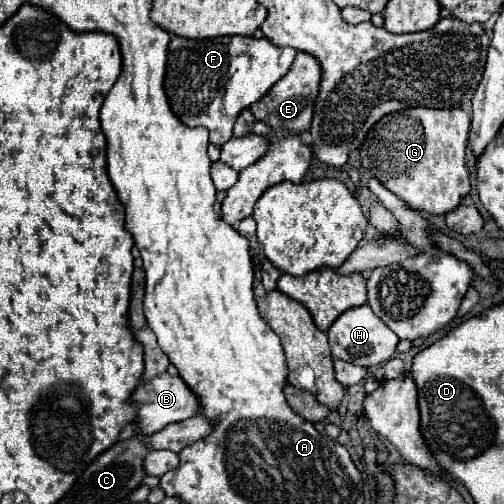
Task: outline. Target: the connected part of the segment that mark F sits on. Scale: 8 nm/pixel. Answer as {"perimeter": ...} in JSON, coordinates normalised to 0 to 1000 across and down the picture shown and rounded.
{"perimeter":[[[341,73],[333,89],[325,181],[341,224],[369,252],[409,252],[417,260],[417,284],[440,288],[460,272],[460,248],[476,220],[516,200],[536,173],[563,153],[583,113],[587,101],[579,93],[548,93],[524,73]]]}

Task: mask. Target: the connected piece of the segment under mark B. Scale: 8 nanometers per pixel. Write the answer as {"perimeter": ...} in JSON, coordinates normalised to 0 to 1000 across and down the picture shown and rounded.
{"perimeter":[[[333,740],[313,744],[290,760],[278,760],[270,768],[270,776],[262,780],[262,800],[274,804],[270,843],[274,843],[274,855],[286,863],[302,863],[337,839],[365,835],[365,831],[389,823],[389,788],[381,788],[369,760],[353,744],[337,748]]]}

